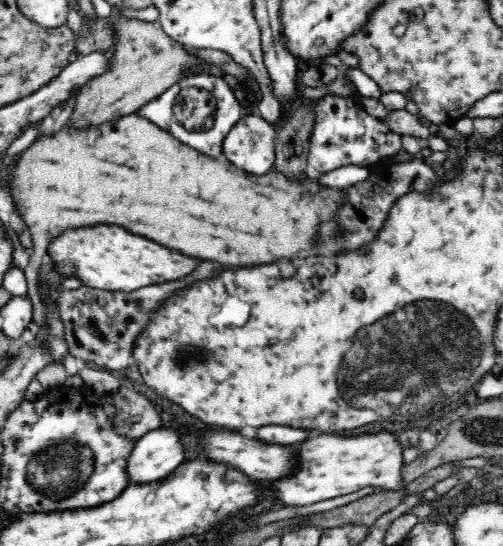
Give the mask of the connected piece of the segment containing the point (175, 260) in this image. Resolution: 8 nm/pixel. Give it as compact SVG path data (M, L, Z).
M116 225L68 229L66 233L50 241L48 253L62 274L82 278L86 286L124 293L136 291L140 287L162 285L182 279L194 273L200 265L200 259L192 259L176 251L170 251L154 241L136 237Z

